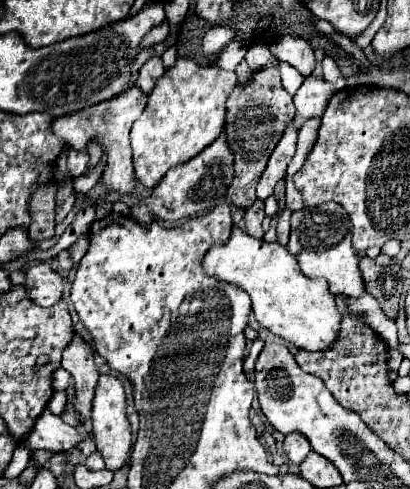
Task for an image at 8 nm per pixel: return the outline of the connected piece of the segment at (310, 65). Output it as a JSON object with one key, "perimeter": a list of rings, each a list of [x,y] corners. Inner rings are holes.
{"perimeter":[[[281,37],[269,49],[279,61],[285,61],[285,63],[297,67],[297,71],[303,77],[309,77],[315,69],[315,55],[313,55],[313,49],[309,47],[309,43],[305,39],[285,39],[285,37]]]}

